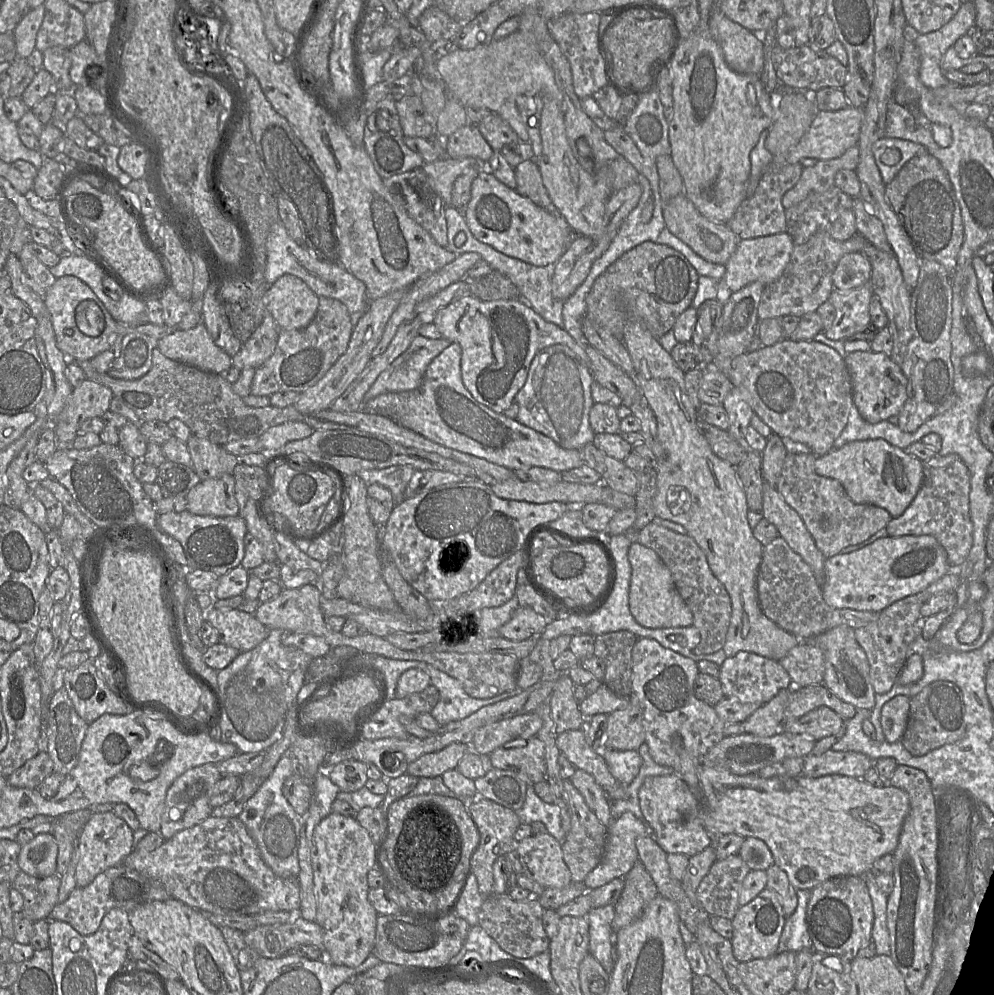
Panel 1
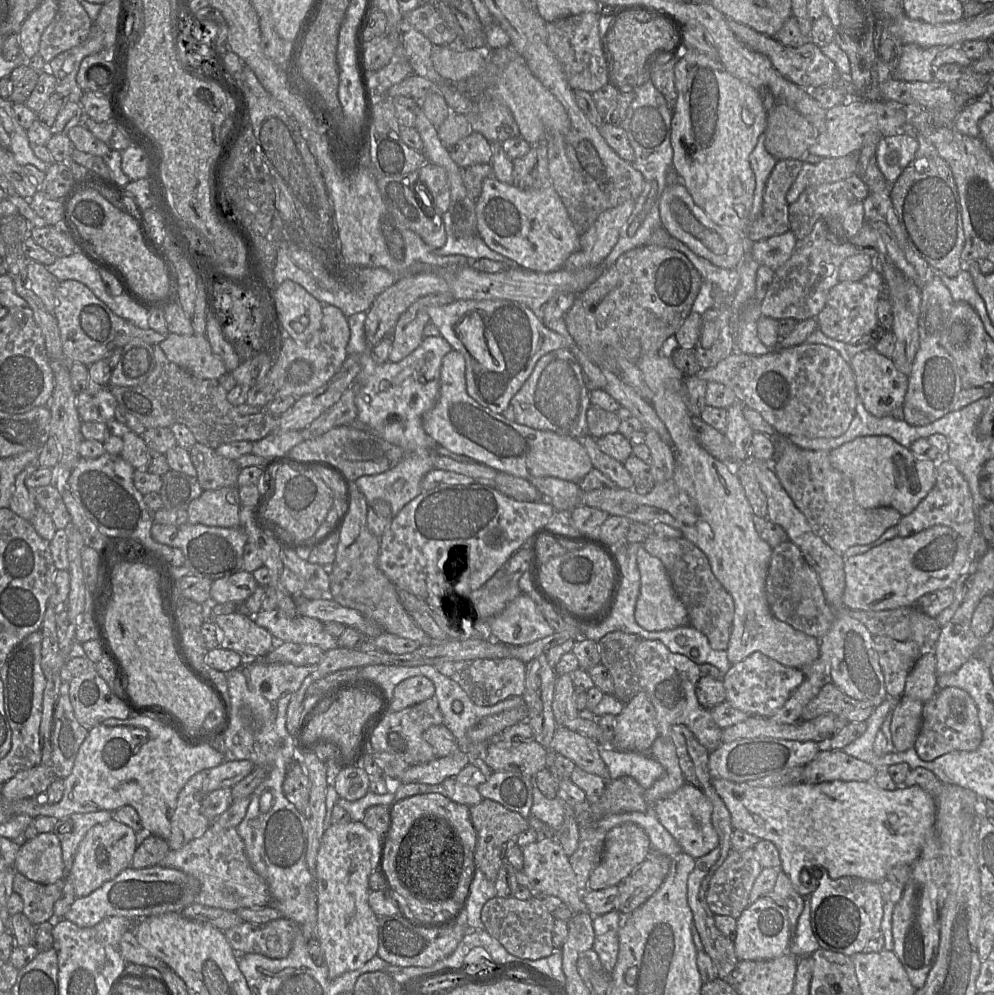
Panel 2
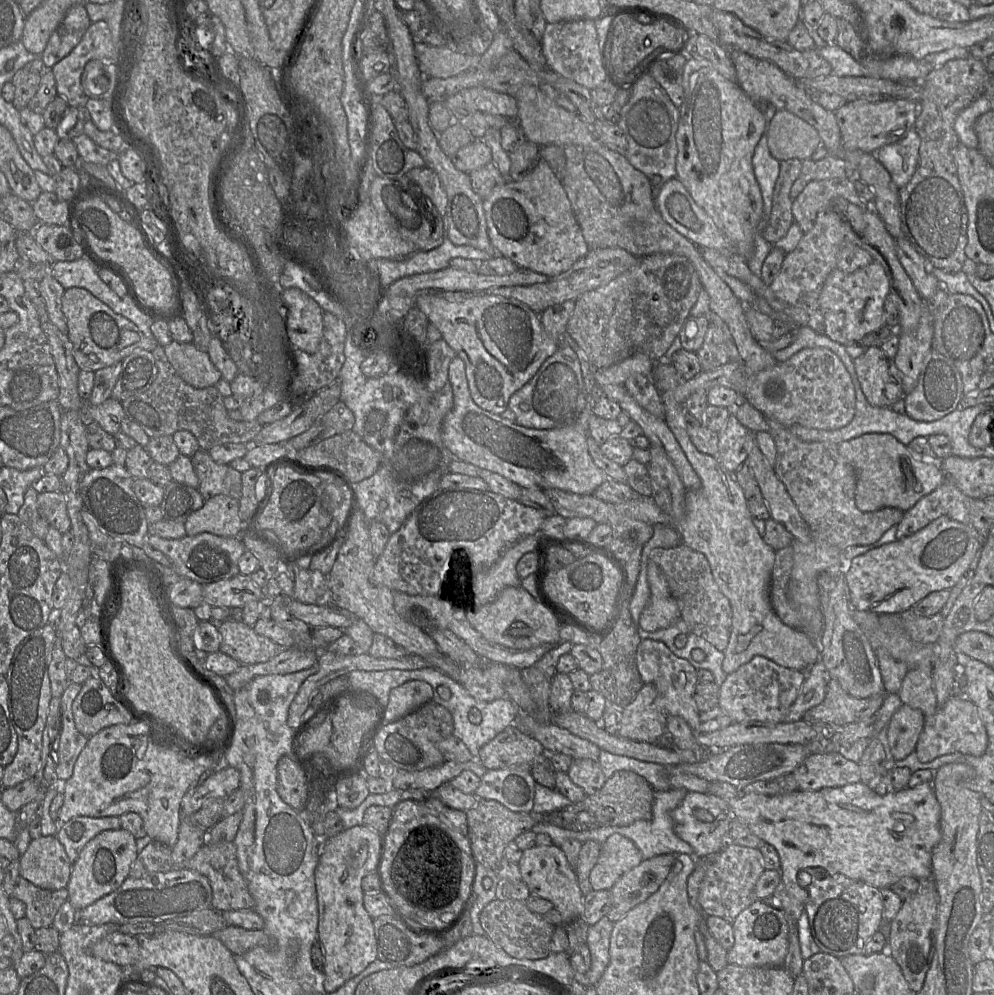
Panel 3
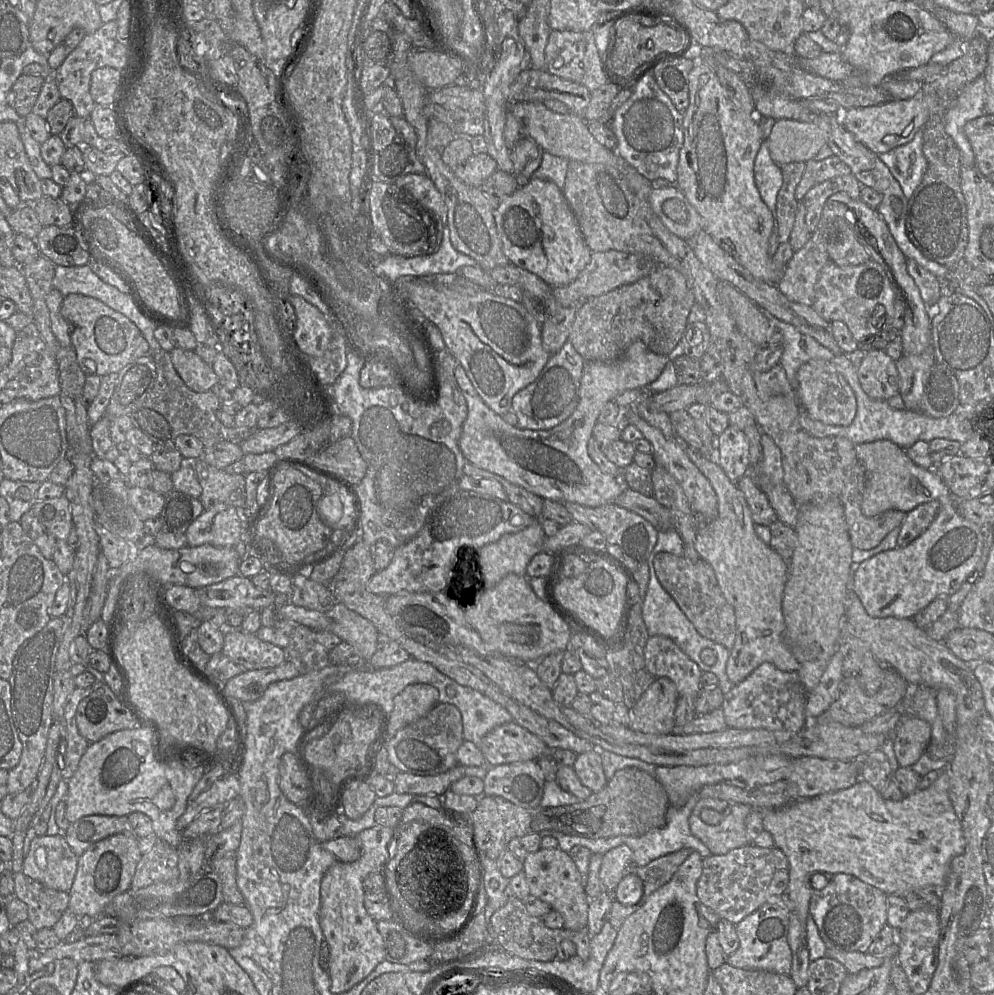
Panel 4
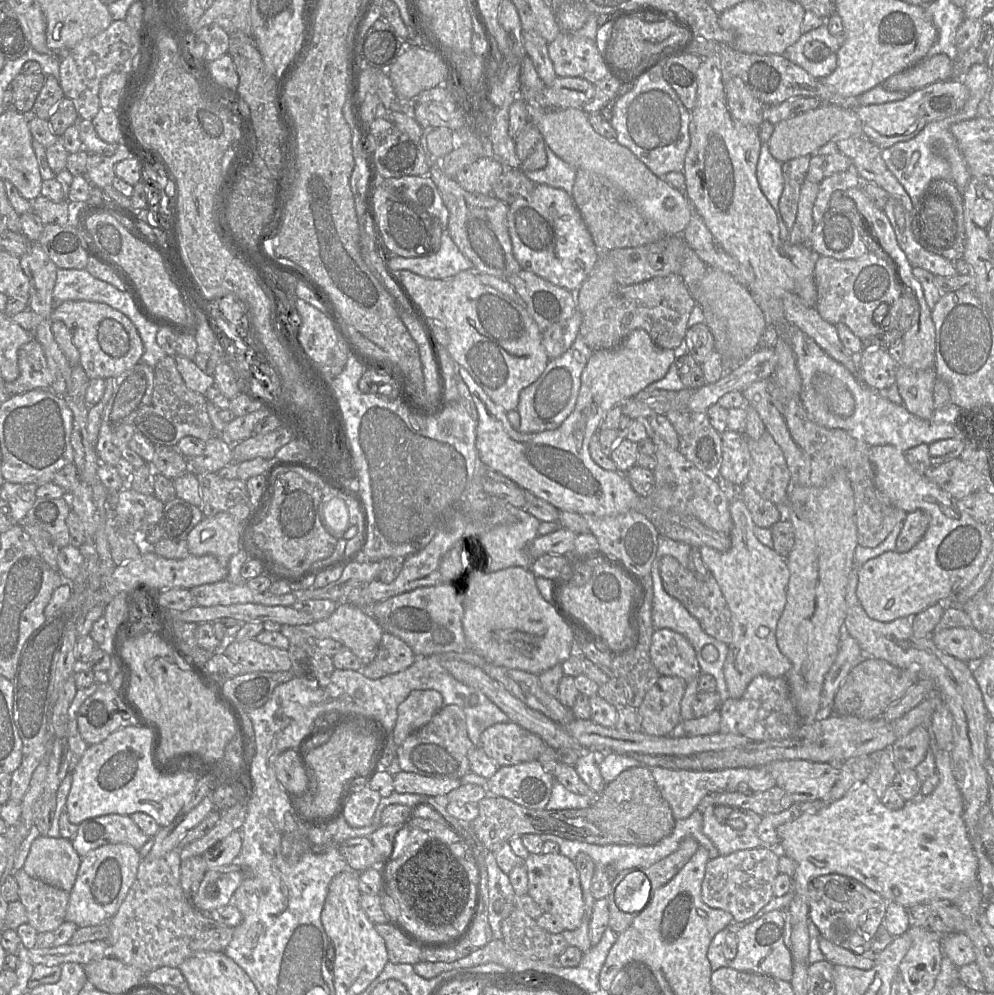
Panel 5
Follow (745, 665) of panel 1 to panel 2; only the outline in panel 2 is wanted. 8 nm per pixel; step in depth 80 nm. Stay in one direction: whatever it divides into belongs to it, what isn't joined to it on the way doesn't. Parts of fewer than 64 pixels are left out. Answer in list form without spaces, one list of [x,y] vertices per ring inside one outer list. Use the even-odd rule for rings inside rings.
[[[755,652],[747,658],[732,664],[721,677],[725,689],[725,701],[732,707],[750,716],[769,718],[788,700],[790,695],[804,681],[802,670],[784,666],[777,661]]]

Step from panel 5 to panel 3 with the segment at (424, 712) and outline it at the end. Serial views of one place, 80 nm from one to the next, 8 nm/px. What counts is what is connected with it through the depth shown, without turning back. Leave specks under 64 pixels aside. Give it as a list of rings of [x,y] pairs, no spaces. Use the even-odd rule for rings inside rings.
[[[410,680],[390,692],[385,706],[386,723],[398,720],[433,700],[434,689],[426,681]]]

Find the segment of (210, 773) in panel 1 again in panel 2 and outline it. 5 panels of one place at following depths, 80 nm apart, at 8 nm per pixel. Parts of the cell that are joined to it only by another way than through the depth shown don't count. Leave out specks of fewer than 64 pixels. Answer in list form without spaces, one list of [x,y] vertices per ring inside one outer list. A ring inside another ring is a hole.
[[[208,770],[192,776],[178,795],[177,807],[171,818],[171,835],[168,845],[179,850],[192,840],[200,838],[210,827],[210,822],[201,812],[203,782]]]

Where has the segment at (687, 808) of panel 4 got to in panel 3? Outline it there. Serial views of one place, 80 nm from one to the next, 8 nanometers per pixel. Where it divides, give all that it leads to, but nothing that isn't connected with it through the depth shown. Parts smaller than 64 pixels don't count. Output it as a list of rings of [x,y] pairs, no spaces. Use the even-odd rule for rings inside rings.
[[[670,788],[666,791],[656,791],[652,805],[652,818],[650,820],[638,820],[627,826],[609,826],[582,832],[561,829],[560,834],[557,834],[557,843],[554,844],[561,846],[568,839],[576,839],[581,843],[593,840],[603,844],[609,836],[617,833],[634,842],[640,850],[643,860],[662,854],[685,853],[694,856],[692,847],[676,835],[671,817],[671,812],[681,803],[687,793],[688,791],[684,788]]]

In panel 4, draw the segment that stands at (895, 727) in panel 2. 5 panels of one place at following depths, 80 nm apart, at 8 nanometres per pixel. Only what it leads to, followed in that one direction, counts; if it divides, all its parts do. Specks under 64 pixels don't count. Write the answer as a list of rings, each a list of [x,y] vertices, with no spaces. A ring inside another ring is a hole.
[[[914,714],[904,716],[892,733],[893,749],[900,767],[908,768],[925,753],[931,742],[931,727]]]

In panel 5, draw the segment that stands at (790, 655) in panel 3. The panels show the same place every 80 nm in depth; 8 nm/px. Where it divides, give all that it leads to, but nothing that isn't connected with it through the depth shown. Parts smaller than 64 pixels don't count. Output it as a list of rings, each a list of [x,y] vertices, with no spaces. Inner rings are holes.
[[[721,477],[717,481],[729,502],[731,547],[726,552],[720,552],[702,546],[698,551],[704,565],[718,583],[731,612],[732,642],[728,645],[724,678],[729,698],[738,699],[756,676],[785,677],[792,667],[791,661],[781,653],[776,642],[777,623],[786,604],[789,570],[786,559],[755,537],[755,524],[740,497],[740,488]]]

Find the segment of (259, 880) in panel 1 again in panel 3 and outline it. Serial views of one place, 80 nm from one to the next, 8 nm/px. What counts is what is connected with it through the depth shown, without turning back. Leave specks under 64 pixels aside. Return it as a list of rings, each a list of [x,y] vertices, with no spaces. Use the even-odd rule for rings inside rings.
[[[234,842],[203,845],[189,860],[185,868],[207,877],[212,888],[211,907],[216,911],[254,909],[254,899],[248,890],[246,880],[238,868],[237,848]]]

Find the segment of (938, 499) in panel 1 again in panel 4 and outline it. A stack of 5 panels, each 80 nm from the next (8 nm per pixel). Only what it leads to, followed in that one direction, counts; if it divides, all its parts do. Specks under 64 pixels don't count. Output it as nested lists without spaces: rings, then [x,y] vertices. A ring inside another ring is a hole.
[[[931,500],[907,512],[904,521],[900,525],[897,546],[904,547],[920,536],[935,519],[939,506],[937,500]]]

